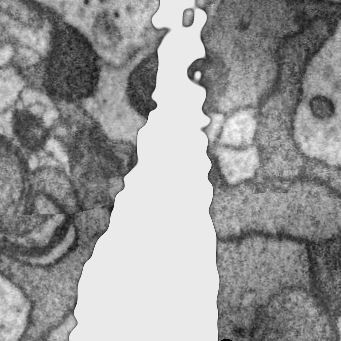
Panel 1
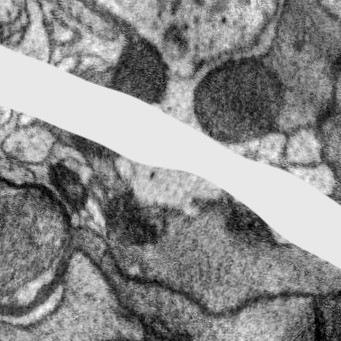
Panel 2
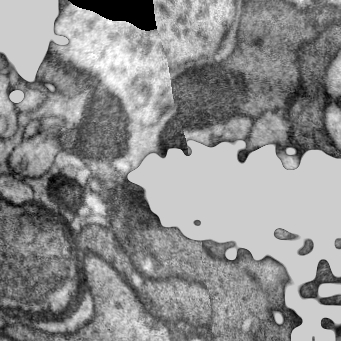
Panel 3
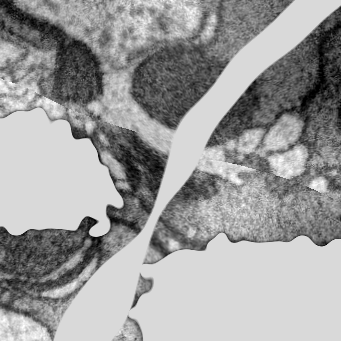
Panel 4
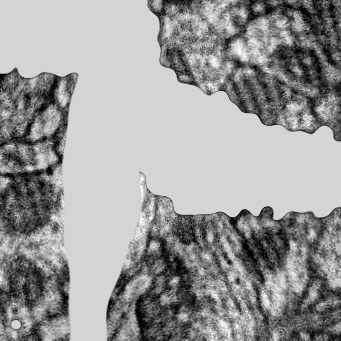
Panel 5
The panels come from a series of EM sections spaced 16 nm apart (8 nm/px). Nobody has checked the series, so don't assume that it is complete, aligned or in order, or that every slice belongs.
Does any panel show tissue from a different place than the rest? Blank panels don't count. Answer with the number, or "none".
5

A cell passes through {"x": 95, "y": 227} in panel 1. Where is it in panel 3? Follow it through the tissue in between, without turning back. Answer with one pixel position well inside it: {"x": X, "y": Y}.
{"x": 123, "y": 327}

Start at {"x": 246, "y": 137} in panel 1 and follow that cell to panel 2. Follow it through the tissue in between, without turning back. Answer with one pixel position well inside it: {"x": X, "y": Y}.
{"x": 305, "y": 148}

